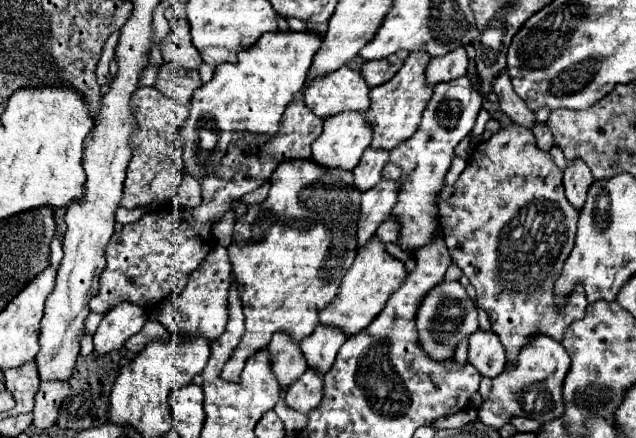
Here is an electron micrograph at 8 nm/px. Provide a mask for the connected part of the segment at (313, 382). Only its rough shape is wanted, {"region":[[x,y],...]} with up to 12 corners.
{"region":[[304,372],[286,406],[308,414],[322,400],[322,376]]}

